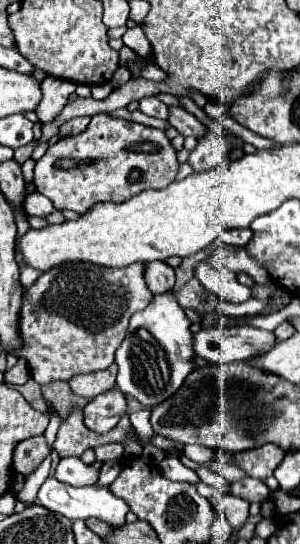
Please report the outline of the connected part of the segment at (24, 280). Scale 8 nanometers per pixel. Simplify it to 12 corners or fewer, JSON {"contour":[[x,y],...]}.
{"contour":[[19,257],[21,285],[29,289],[39,275],[33,269],[25,267]]}

